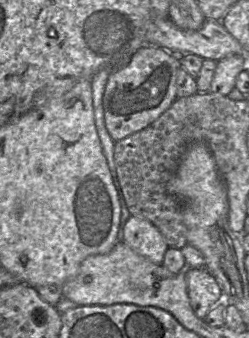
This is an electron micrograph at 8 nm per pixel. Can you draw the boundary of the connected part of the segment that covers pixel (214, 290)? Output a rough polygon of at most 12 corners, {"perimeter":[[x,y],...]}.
{"perimeter":[[186,268],[191,308],[203,320],[224,301],[206,268]]}

